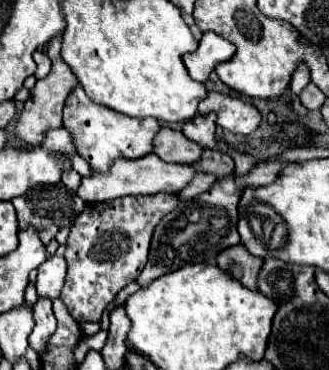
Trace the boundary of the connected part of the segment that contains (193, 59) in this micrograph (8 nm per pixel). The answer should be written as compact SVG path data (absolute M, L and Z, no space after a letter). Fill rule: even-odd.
M205 32L199 40L199 48L195 52L183 54L183 64L193 80L207 82L213 68L219 62L229 60L231 54L235 54L235 46L231 42L217 36L215 32Z

